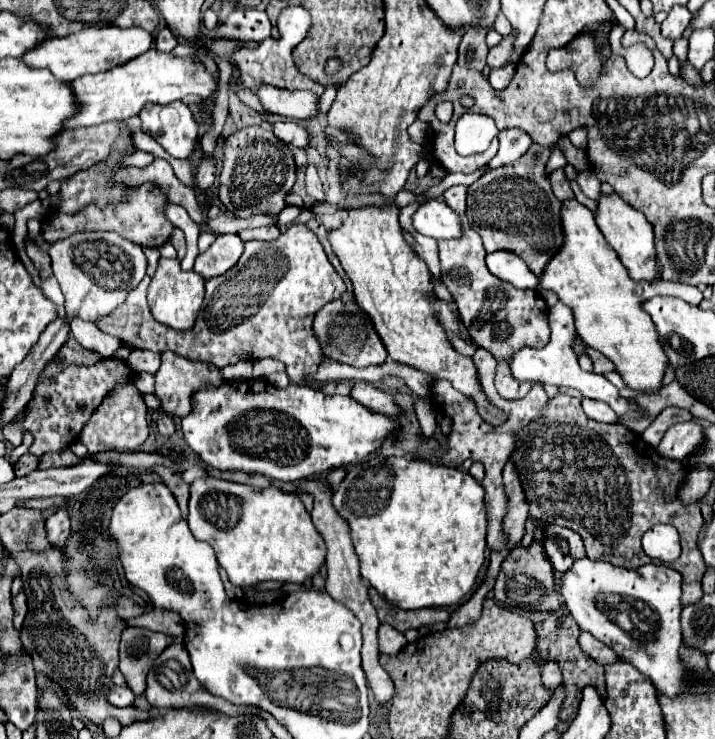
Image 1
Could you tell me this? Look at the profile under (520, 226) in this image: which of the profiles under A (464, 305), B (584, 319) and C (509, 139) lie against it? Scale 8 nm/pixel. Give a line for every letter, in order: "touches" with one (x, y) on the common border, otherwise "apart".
A: touches (471, 227)
B: touches (563, 240)
C: touches (514, 160)

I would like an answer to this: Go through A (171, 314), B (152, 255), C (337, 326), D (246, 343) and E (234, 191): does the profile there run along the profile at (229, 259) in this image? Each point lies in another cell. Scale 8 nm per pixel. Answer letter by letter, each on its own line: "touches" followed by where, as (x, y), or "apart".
A: touches (199, 274)
B: apart
C: apart
D: touches (231, 267)
E: apart

